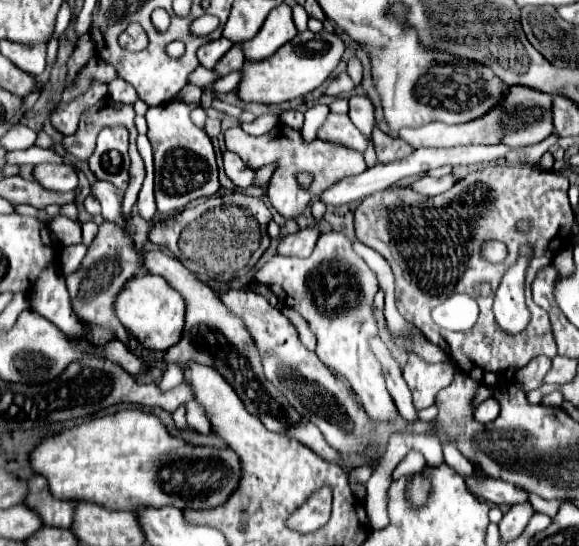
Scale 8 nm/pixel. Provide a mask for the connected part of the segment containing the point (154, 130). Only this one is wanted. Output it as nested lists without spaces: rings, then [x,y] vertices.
[[[169,101],[157,107],[149,107],[147,113],[147,137],[153,145],[153,159],[155,159],[155,201],[159,213],[175,213],[183,209],[187,203],[199,197],[211,197],[217,193],[219,179],[217,179],[217,163],[213,153],[213,143],[209,135],[195,127],[189,113],[193,111],[187,103]]]

